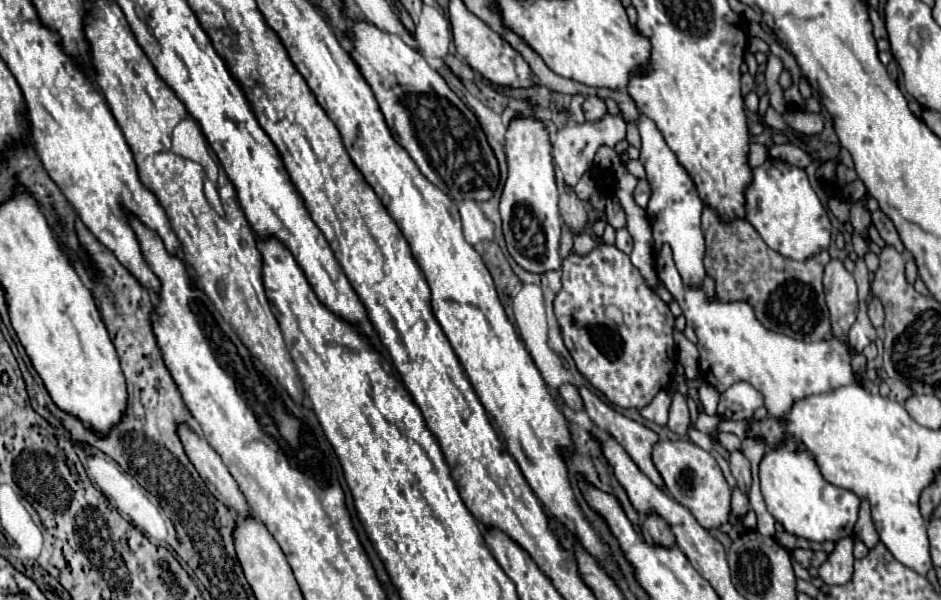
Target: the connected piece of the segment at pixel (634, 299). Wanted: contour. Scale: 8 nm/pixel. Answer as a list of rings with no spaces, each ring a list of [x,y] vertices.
[[[592,234],[592,238],[598,240],[598,246],[592,248],[586,256],[580,256],[580,254],[576,254],[576,252],[570,252],[570,254],[564,258],[564,262],[562,262],[562,290],[560,290],[560,292],[556,294],[556,298],[554,298],[554,314],[556,314],[558,322],[560,322],[564,344],[566,344],[566,348],[568,348],[568,352],[572,354],[574,362],[576,362],[576,368],[584,374],[584,378],[586,378],[596,390],[600,390],[612,404],[616,404],[616,406],[620,406],[620,408],[638,408],[638,410],[640,410],[640,408],[648,406],[650,400],[652,400],[660,390],[666,390],[666,388],[670,386],[670,380],[672,380],[670,374],[672,374],[674,368],[676,368],[676,346],[674,346],[674,340],[672,340],[674,316],[672,316],[672,312],[668,310],[668,306],[660,300],[660,296],[656,296],[656,294],[644,284],[642,276],[638,274],[638,270],[632,266],[630,258],[628,258],[624,252],[620,252],[614,244],[602,242],[602,240],[596,238],[594,234]]]

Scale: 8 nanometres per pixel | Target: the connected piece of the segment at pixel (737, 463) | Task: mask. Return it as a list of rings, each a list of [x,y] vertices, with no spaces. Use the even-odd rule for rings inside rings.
[[[732,452],[730,456],[730,470],[738,482],[738,488],[748,494],[750,492],[750,484],[752,484],[752,476],[750,476],[750,462],[744,458],[742,452]]]

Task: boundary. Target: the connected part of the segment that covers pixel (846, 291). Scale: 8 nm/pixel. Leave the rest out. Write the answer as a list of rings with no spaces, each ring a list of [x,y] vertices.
[[[830,260],[824,270],[826,304],[832,314],[832,336],[848,346],[848,330],[856,322],[858,294],[852,274],[840,260]]]

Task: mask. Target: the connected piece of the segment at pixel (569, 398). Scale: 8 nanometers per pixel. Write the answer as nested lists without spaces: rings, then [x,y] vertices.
[[[562,384],[562,386],[558,388],[558,392],[560,392],[560,396],[562,396],[562,400],[564,400],[564,404],[566,404],[568,408],[576,408],[576,404],[578,404],[578,410],[582,410],[582,398],[580,398],[576,386],[572,386],[572,384]]]

